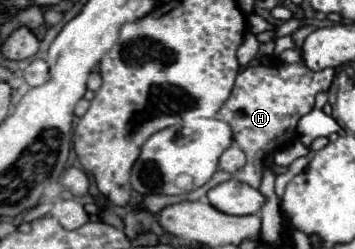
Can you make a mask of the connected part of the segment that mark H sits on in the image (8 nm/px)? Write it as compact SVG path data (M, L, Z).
M279 64L279 66L247 66L239 72L233 92L223 108L217 112L219 120L225 120L233 128L233 138L247 154L247 164L233 178L245 184L257 184L257 162L265 154L289 144L297 138L297 120L309 114L315 106L315 94L319 84L315 72L303 64Z

